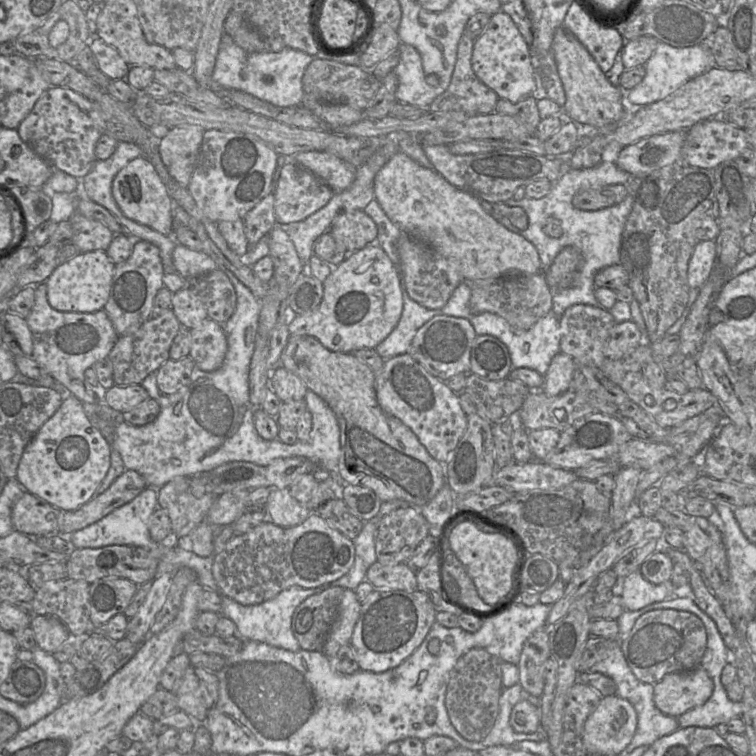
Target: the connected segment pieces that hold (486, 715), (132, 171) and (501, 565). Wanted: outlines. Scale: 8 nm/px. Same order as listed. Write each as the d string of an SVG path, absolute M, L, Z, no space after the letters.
M473 648L462 655L449 673L445 707L456 731L466 740L482 741L492 730L499 713L503 661L484 649Z
M146 157L133 159L116 174L112 181L112 195L127 218L165 236L173 236L172 198L153 164Z
M462 522L453 525L447 531L442 545L446 538L451 550L466 568L468 575L472 579L476 591L483 602L494 605L510 592L512 571L517 560L517 550L510 539L499 533L485 532L471 522Z

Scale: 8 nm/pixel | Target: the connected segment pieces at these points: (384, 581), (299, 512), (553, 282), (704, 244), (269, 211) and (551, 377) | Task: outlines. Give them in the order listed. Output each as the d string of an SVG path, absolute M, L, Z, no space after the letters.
M376 561L368 568L366 581L375 589L403 590L408 593L417 590L416 573L406 563L384 565Z
M285 488L272 489L264 508L267 520L284 528L297 526L310 515L310 511Z
M567 246L555 257L552 264L540 273L552 293L569 288L584 265L581 251L575 246Z
M706 240L698 242L688 264L688 284L690 289L701 288L713 271L715 261L715 241Z
M270 192L244 216L244 231L250 247L276 226L274 200L274 192Z
M559 353L555 355L543 376L542 391L548 396L557 396L569 389L577 361L571 356Z

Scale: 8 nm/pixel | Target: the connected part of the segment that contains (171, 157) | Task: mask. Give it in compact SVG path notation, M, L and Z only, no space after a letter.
M182 124L169 129L167 135L158 141L160 157L170 176L182 187L187 188L194 172L202 146L205 130L197 125Z

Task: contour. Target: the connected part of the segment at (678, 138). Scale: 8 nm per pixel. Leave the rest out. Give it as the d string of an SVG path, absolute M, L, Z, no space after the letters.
M684 130L642 138L622 147L616 165L630 175L644 175L681 162Z

